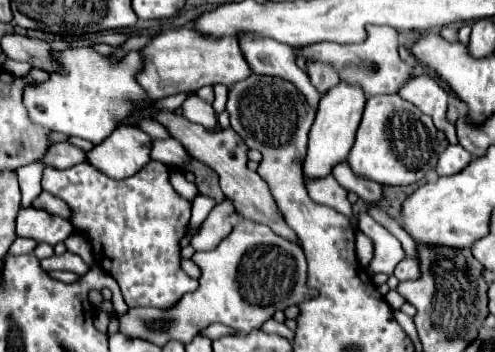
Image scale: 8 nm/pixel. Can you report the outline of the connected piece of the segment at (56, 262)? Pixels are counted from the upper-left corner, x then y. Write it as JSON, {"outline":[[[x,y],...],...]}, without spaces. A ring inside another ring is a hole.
{"outline":[[[65,252],[63,256],[45,258],[45,260],[41,260],[41,266],[43,266],[43,270],[69,270],[75,274],[85,274],[89,270],[89,266],[71,252]]]}

